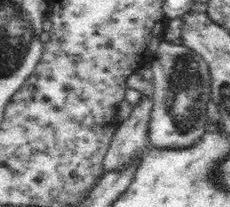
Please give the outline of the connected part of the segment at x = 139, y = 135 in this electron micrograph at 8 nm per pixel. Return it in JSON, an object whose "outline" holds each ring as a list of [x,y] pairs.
{"outline":[[[140,98],[130,117],[120,123],[103,159],[104,171],[118,171],[144,153],[149,145],[149,124],[153,99]]]}

